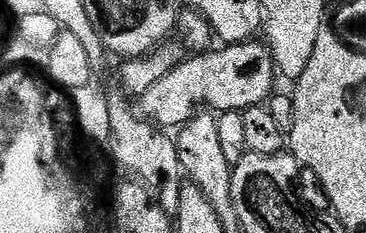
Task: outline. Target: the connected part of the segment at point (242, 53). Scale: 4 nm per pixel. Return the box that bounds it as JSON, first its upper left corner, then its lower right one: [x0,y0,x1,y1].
[138,40,278,129]

